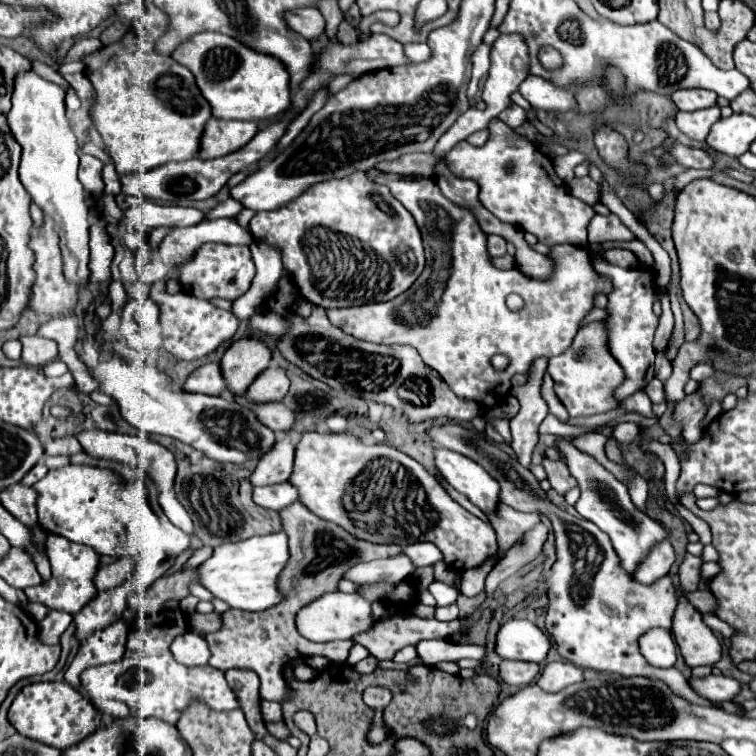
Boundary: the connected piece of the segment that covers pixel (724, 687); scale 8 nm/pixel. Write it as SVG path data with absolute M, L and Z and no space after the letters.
M690 676L688 684L698 692L702 698L708 698L712 702L730 702L736 692L740 690L740 682L730 678L730 676L706 676L706 678L696 678Z

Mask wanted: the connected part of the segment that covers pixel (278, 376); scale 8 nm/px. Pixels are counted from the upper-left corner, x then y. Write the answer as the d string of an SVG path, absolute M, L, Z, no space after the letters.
M266 368L246 390L246 398L252 404L280 402L288 392L290 380L282 368Z

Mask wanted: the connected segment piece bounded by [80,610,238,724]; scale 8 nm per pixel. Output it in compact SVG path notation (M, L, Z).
M164 610L154 618L154 622L144 618L138 620L128 632L126 654L122 660L92 666L80 674L82 692L106 716L156 716L170 724L176 724L192 702L204 702L216 712L238 708L238 700L230 690L222 670L212 666L184 666L174 660L170 644L174 636L188 630L190 624L182 610Z

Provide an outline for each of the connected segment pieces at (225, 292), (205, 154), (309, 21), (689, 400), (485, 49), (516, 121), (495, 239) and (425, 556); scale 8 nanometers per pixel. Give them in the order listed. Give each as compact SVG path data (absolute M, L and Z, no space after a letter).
M204 244L204 248L200 248L200 252L196 252L196 256L192 256L192 260L188 260L188 264L184 264L184 268L180 268L176 272L168 272L166 278L170 278L170 276L178 278L184 292L204 298L204 300L208 300L208 298L236 300L250 288L254 274L256 274L256 270L254 270L254 262L252 262L248 246Z
M210 118L204 126L204 134L200 136L200 150L196 158L212 160L236 152L246 146L256 132L258 128L252 122Z
M298 8L296 12L288 12L288 26L310 42L318 40L326 32L326 20L320 10L314 8Z
M692 394L692 396L686 396L680 404L678 404L678 410L676 410L676 418L682 422L682 436L688 444L694 444L696 440L702 438L702 430L700 430L700 420L704 418L706 414L706 406L704 402Z
M481 43L480 46L476 49L476 52L472 55L472 74L470 82L468 83L467 97L469 101L472 101L473 97L479 91L479 81L482 77L486 77L490 68L490 46L484 46L484 43Z
M510 104L504 112L500 112L500 120L504 120L510 128L518 128L526 122L526 112L518 104Z
M488 236L488 254L490 256L506 256L506 240L502 236Z
M412 544L404 554L410 556L410 560L416 564L416 568L424 566L434 566L436 562L444 562L442 552L434 544Z

